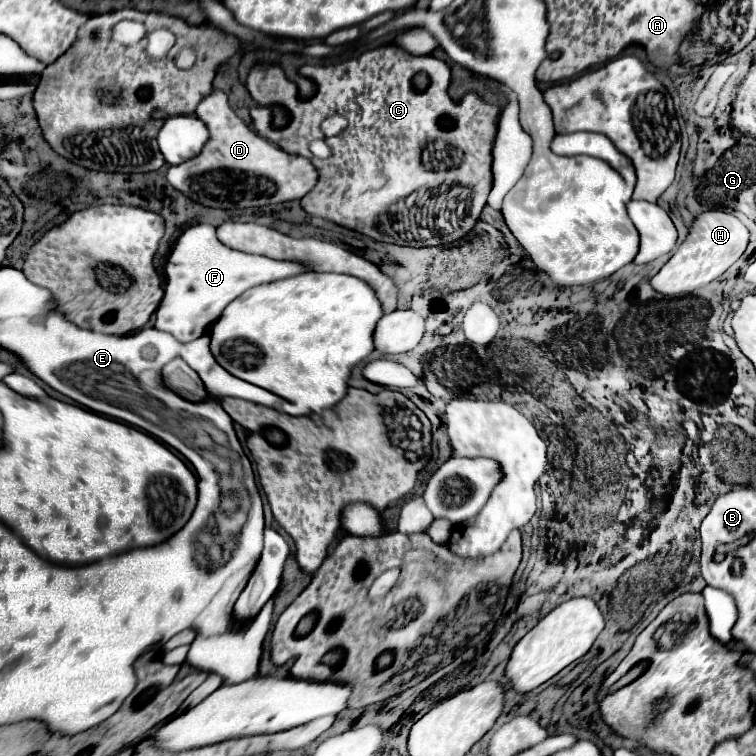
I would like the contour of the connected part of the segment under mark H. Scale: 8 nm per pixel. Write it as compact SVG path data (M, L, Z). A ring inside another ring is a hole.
M720 209L706 211L694 219L684 243L670 257L670 261L650 279L650 285L662 295L688 295L694 289L706 287L710 281L718 279L728 267L732 267L746 251L746 245L748 229L740 223L740 219Z

